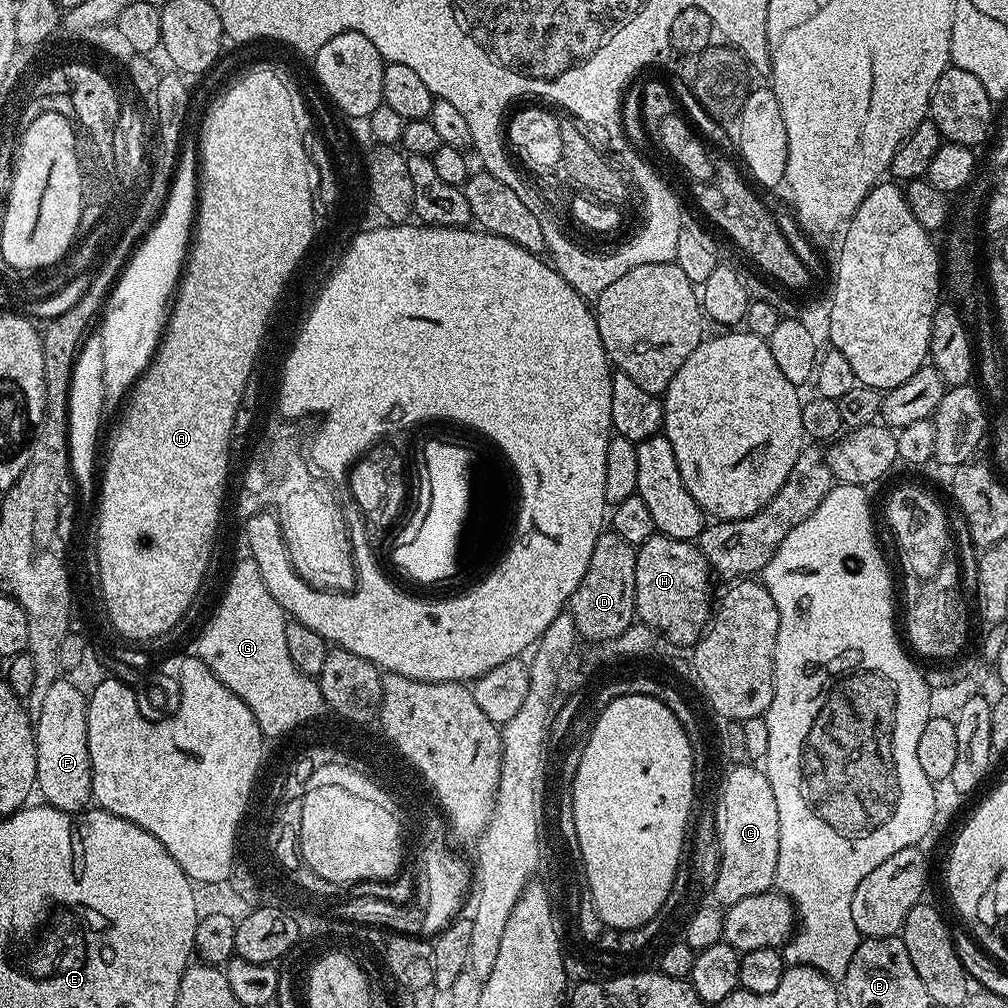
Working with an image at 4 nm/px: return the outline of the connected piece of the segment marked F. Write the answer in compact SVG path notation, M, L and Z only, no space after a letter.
M59 678L47 691L42 714L34 722L36 734L36 788L41 792L43 803L63 812L79 814L89 807L92 800L92 767L88 745L88 696L76 684Z

